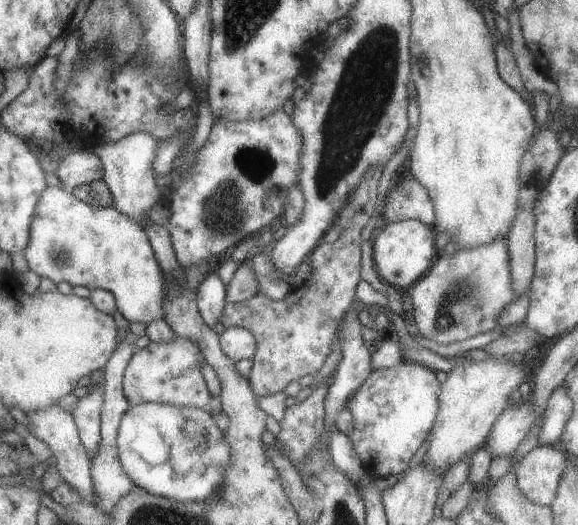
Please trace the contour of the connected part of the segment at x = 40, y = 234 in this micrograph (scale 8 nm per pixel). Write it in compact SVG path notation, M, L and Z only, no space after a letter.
M45 186L37 196L28 227L26 248L21 253L29 270L39 277L50 279L55 285L65 281L71 287L79 285L89 290L111 293L116 310L128 321L146 324L162 318L162 297L166 296L169 279L159 269L146 233L116 209L97 207L79 201L59 186Z

